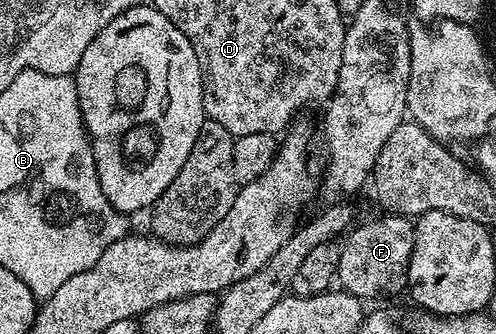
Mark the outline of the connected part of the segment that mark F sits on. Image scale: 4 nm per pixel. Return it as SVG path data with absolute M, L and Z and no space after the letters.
M380 214L377 220L353 227L342 244L342 262L338 262L339 287L352 296L396 296L408 287L410 258L414 254L415 223L407 216Z

